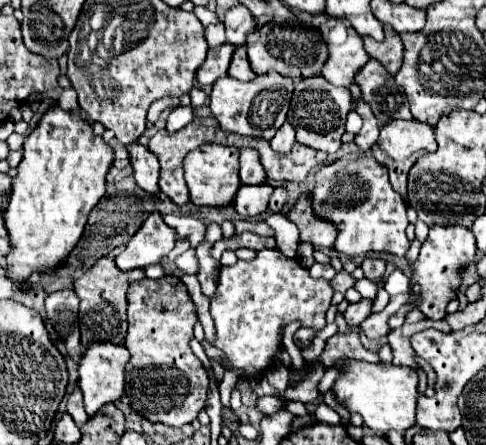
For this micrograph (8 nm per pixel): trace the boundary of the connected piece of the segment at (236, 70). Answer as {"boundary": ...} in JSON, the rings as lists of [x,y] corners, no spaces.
{"boundary":[[[241,45],[241,47],[235,49],[233,59],[231,59],[231,67],[229,67],[229,75],[235,77],[235,79],[243,79],[243,81],[255,77],[255,73],[253,73],[251,67],[249,67],[249,61],[247,61],[245,45]]]}

